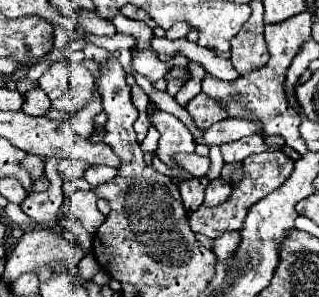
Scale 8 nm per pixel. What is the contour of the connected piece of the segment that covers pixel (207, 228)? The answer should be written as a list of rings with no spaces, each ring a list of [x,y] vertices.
[[[264,151],[264,153],[258,153],[258,155],[246,157],[244,159],[244,177],[234,185],[234,191],[232,191],[230,199],[224,201],[222,205],[218,205],[218,213],[190,213],[188,215],[190,229],[194,233],[202,233],[210,239],[222,235],[224,231],[242,229],[242,223],[244,223],[244,217],[246,217],[248,209],[256,201],[266,197],[270,191],[278,189],[288,179],[288,175],[292,173],[292,167],[294,167],[294,161],[288,159],[282,151]]]

